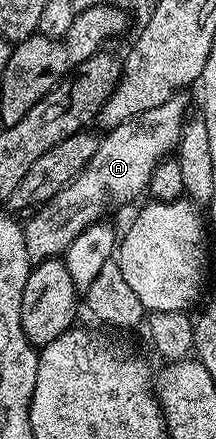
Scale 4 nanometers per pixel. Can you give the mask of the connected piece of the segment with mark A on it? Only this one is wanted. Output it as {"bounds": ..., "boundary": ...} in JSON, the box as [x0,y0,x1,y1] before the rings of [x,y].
{"bounds":[23,96,188,262],"boundary":[[[186,96],[170,97],[153,111],[141,111],[115,129],[106,130],[97,155],[53,199],[40,204],[23,225],[25,251],[32,262],[58,258],[94,221],[100,220],[110,205],[127,205],[134,197],[144,196],[153,171],[178,150],[183,127],[188,120]]]}

